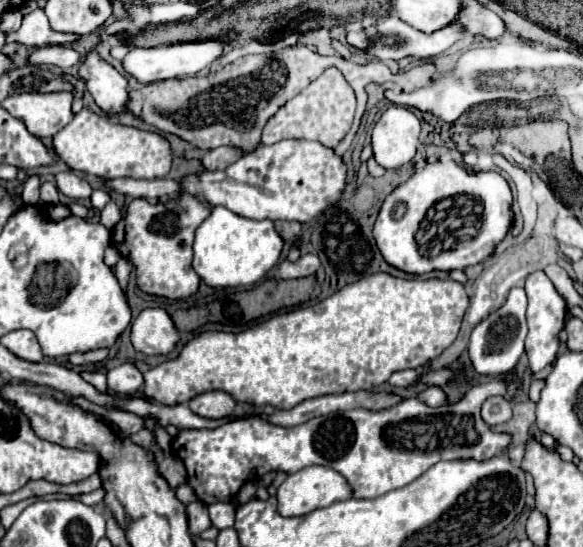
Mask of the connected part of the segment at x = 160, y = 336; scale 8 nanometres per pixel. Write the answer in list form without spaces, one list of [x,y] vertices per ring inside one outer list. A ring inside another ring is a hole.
[[[143,309],[131,325],[131,343],[137,351],[147,355],[167,355],[179,333],[165,309]]]

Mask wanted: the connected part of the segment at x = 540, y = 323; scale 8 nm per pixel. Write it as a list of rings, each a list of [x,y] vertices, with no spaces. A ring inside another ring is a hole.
[[[535,271],[525,279],[525,293],[529,299],[527,305],[527,339],[525,339],[525,353],[529,359],[529,369],[533,373],[541,371],[545,365],[553,363],[559,351],[559,331],[565,325],[565,315],[567,315],[567,305],[565,299],[555,291],[553,283],[547,279],[543,271]]]

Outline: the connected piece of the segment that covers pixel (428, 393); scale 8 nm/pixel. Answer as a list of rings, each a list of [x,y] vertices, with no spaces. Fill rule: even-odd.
[[[427,387],[425,391],[415,395],[419,401],[423,401],[429,407],[441,407],[441,405],[449,405],[449,399],[445,395],[445,391],[441,387]]]

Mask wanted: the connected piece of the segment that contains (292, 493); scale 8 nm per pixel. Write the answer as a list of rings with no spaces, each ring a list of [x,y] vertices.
[[[313,465],[313,467],[305,467],[297,473],[287,475],[287,479],[277,489],[277,499],[279,499],[277,509],[283,517],[303,517],[303,515],[309,515],[315,509],[327,507],[335,501],[343,501],[343,499],[349,499],[349,497],[351,497],[351,487],[347,485],[347,481],[337,471]]]

